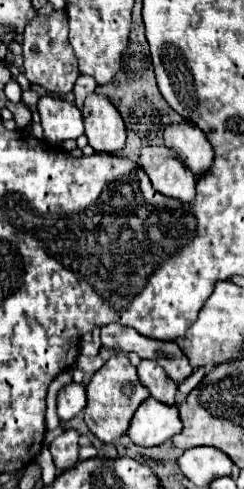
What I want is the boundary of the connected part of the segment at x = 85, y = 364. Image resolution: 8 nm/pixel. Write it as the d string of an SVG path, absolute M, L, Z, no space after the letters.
M80 356L78 362L76 362L76 368L80 368L80 370L86 374L86 378L88 378L88 376L92 376L92 374L102 366L102 364L104 364L104 360L102 360L100 356L94 356L94 358Z

